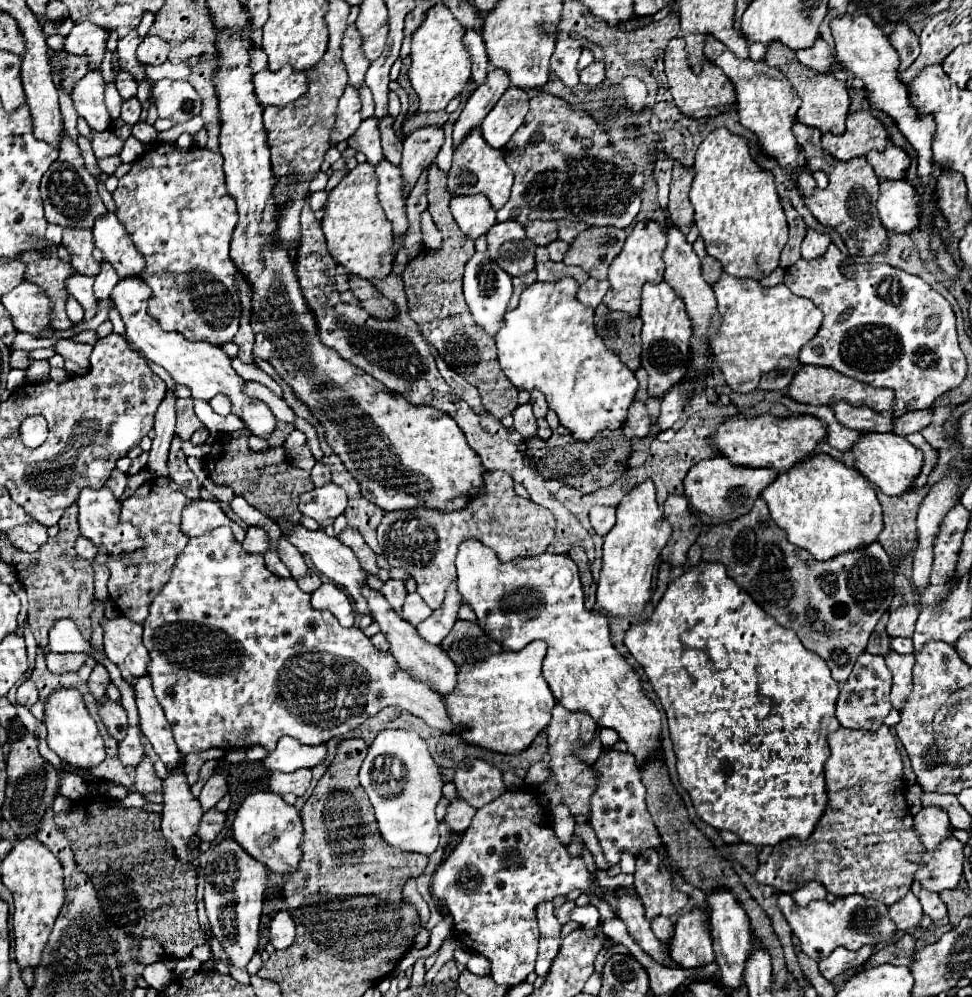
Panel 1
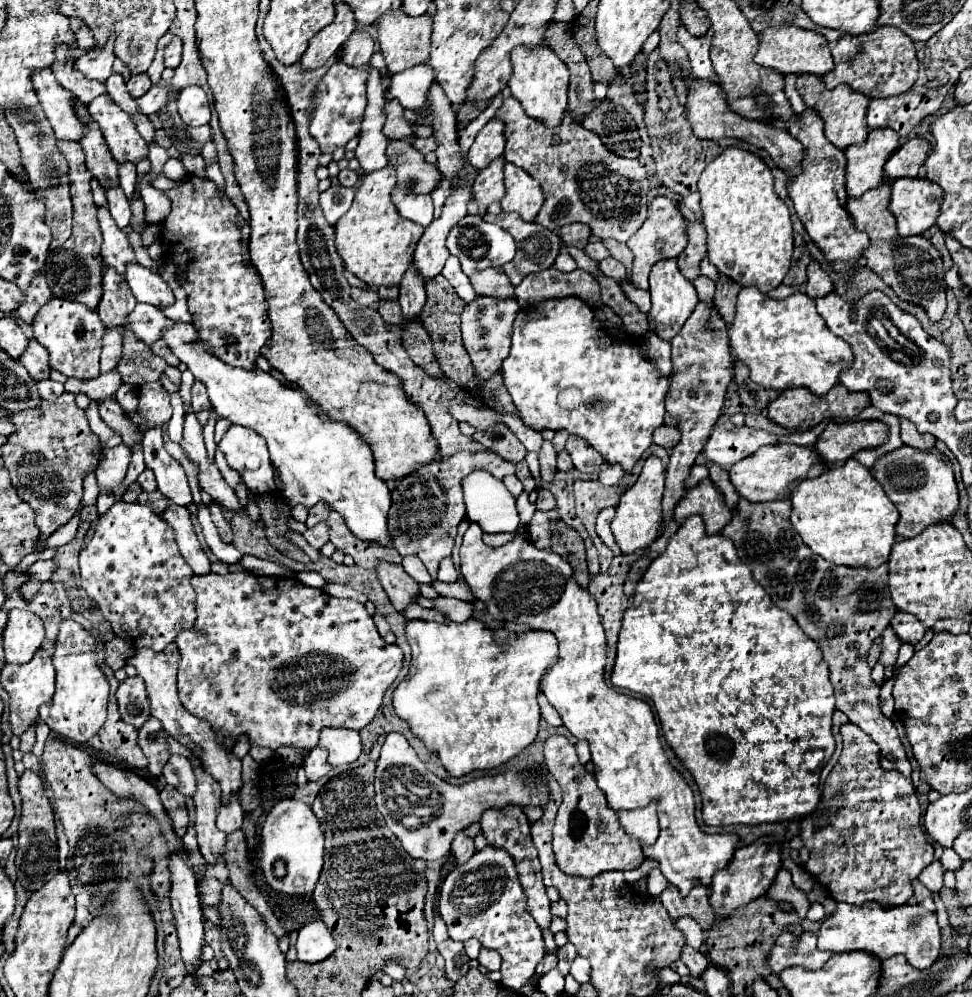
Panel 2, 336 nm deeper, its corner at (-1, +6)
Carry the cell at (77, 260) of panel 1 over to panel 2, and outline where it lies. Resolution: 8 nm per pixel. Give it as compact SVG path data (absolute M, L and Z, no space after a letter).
M104 265L104 295L100 301L100 307L96 309L102 323L106 327L122 327L126 323L126 317L132 313L136 305L136 299L124 279L112 271L112 267Z

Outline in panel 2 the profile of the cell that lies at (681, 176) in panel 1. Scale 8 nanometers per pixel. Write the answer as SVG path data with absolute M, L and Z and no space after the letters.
M700 221L688 223L688 247L678 255L678 267L688 281L700 275L700 261L706 257L706 231Z

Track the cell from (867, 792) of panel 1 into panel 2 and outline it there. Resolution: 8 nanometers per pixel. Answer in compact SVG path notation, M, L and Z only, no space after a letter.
M846 723L840 729L842 735L842 755L834 769L830 771L824 787L826 793L814 813L802 819L802 841L810 849L810 859L806 869L814 875L834 897L834 901L864 905L866 901L876 901L882 907L896 907L912 897L912 881L918 879L924 867L934 861L934 847L926 843L926 835L920 827L920 803L912 779L898 771L884 771L880 767L880 747L856 725Z

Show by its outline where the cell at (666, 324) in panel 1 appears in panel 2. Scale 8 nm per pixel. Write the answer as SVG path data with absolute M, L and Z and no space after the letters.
M664 259L652 267L650 273L650 295L652 295L652 309L650 309L650 321L656 325L656 335L664 341L670 341L686 323L686 319L692 315L698 295L692 285L692 281L684 279L680 273L676 259Z

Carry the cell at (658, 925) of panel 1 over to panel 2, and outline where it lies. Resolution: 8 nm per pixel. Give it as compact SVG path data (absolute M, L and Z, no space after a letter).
M686 947L684 949L682 961L690 969L690 977L700 977L706 971L706 967L708 967L708 959L700 951L694 951L692 947Z

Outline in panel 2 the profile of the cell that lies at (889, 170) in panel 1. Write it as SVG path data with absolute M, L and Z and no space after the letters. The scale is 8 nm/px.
M912 137L908 139L884 165L884 173L888 179L898 179L898 177L916 177L920 167L924 165L928 153L930 153L930 143L926 139Z

